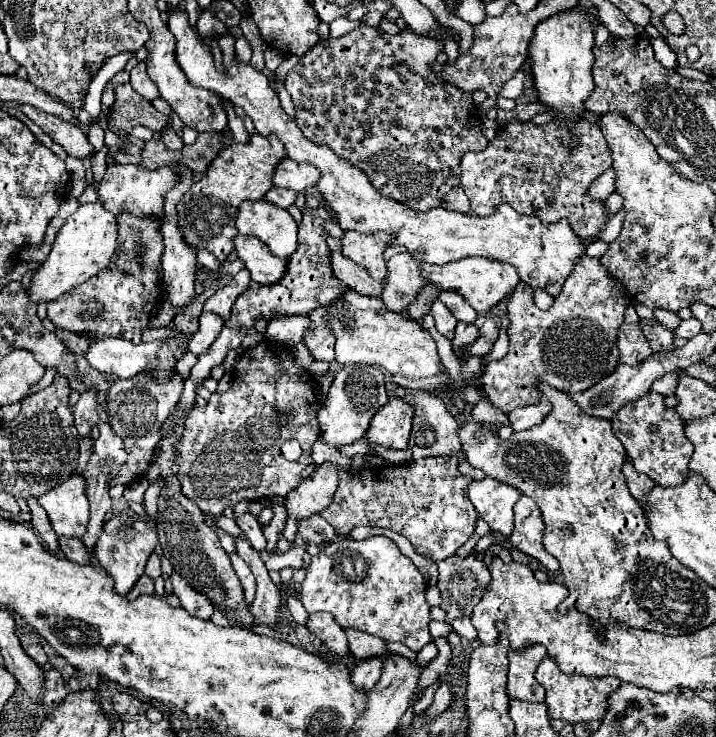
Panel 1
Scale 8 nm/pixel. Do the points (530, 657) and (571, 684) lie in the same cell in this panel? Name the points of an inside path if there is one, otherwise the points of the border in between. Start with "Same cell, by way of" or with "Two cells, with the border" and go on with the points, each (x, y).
Two cells, with the border (545, 702), (545, 689), (543, 685), (538, 683), (535, 674), (542, 659), (548, 656)

